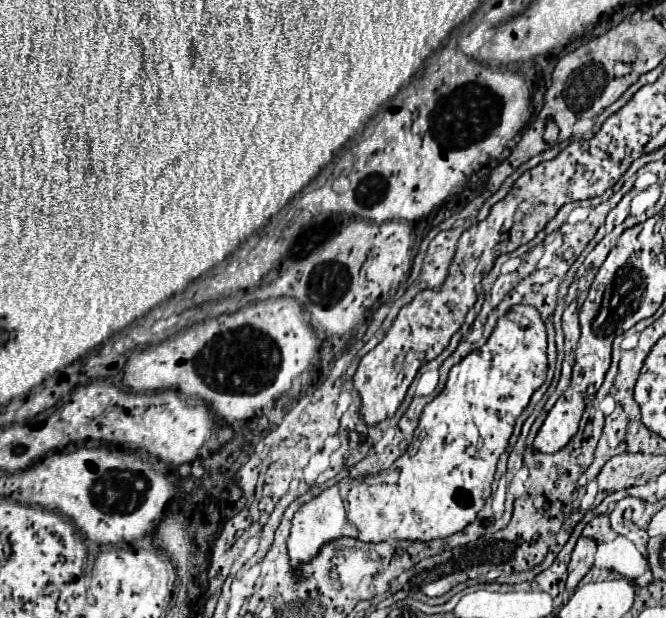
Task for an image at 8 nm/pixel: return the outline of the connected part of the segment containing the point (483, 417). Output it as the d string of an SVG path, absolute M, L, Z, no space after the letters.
M512 306L508 314L504 314L492 336L488 338L488 342L476 350L476 352L470 352L460 364L456 364L450 374L448 374L448 382L444 386L444 390L440 392L440 396L436 396L422 412L420 416L420 424L414 432L414 440L412 444L408 446L408 450L402 454L402 458L386 472L386 474L392 474L394 478L392 480L386 480L384 482L376 482L376 484L370 484L366 478L364 480L350 480L350 478L344 478L340 480L338 484L334 484L332 488L324 490L320 496L316 496L314 500L310 500L308 504L304 504L296 514L294 514L294 520L292 520L292 530L290 530L290 538L288 538L288 552L290 552L290 560L292 560L292 566L296 568L298 562L308 562L310 558L314 558L320 550L322 544L330 542L332 538L340 538L340 536L352 536L352 538L358 538L358 540L364 540L364 542L384 542L384 540L434 540L434 538L446 538L446 536L452 536L460 530L464 530L470 522L476 520L476 514L480 512L480 508L484 506L484 502L490 498L490 484L494 480L494 472L496 472L496 462L500 458L500 454L506 450L508 446L508 440L510 440L510 434L512 434L512 428L514 428L514 422L516 418L522 414L522 410L528 406L528 400L530 396L544 384L546 380L546 368L548 368L548 360L546 360L546 328L544 328L544 322L540 318L540 314L532 308L532 306Z

